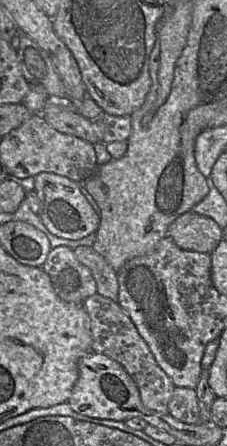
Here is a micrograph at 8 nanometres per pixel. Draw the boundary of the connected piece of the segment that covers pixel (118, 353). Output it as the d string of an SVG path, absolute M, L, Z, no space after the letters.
M99 293L89 296L82 303L90 318L92 351L104 354L118 362L135 382L142 404L162 414L168 413L168 403L175 385L160 368L147 343L138 333L130 317L120 305Z

